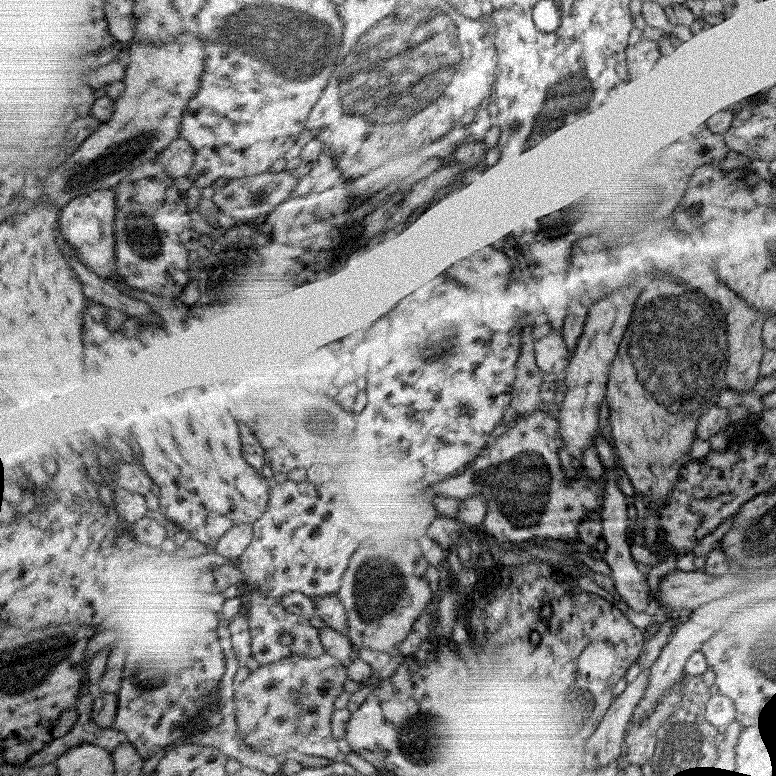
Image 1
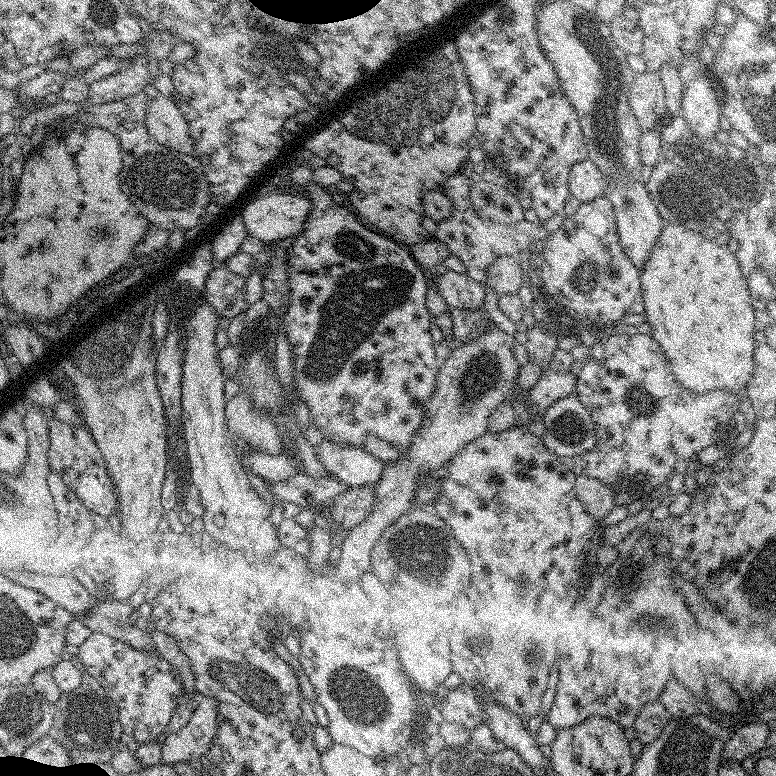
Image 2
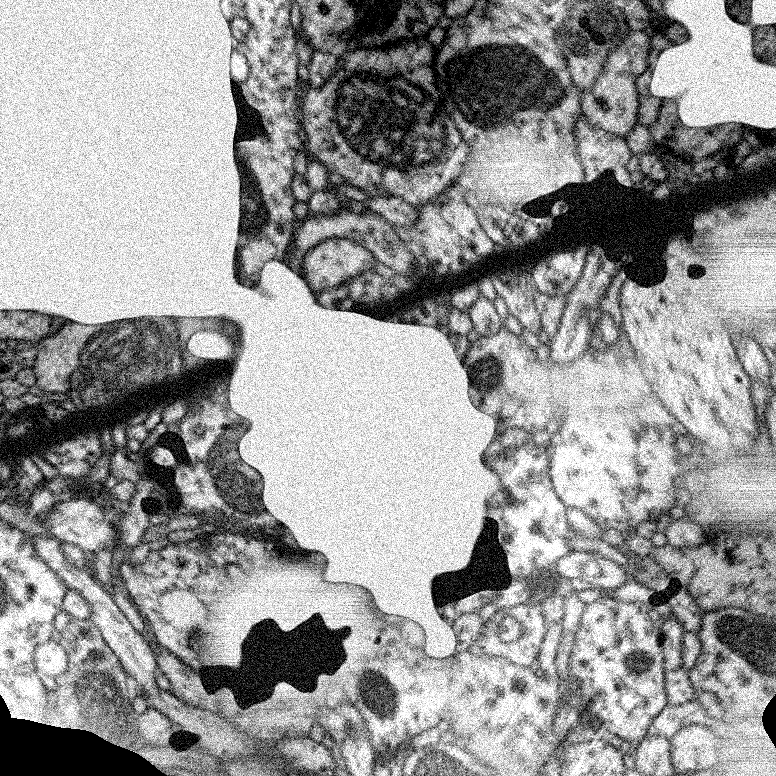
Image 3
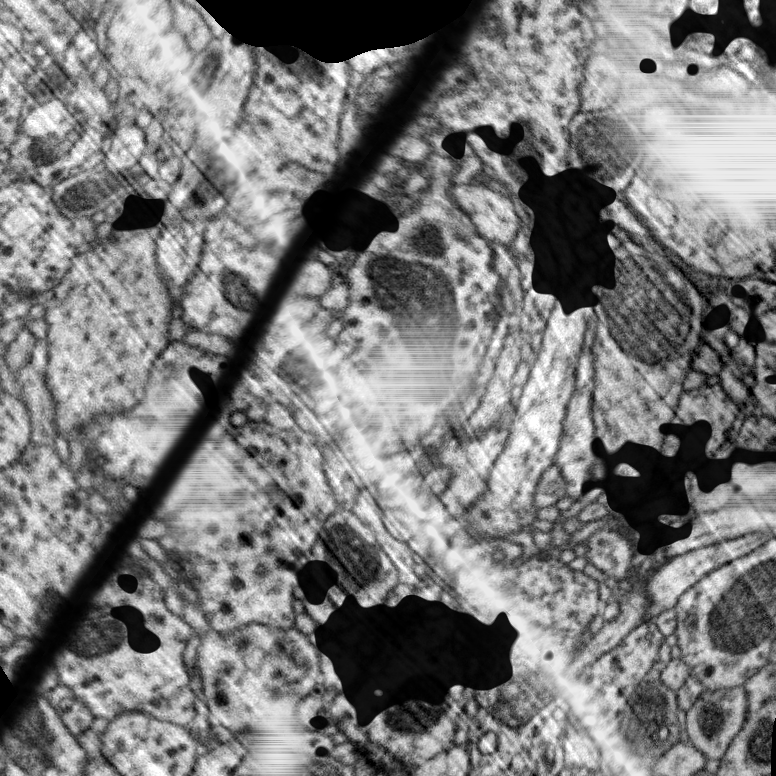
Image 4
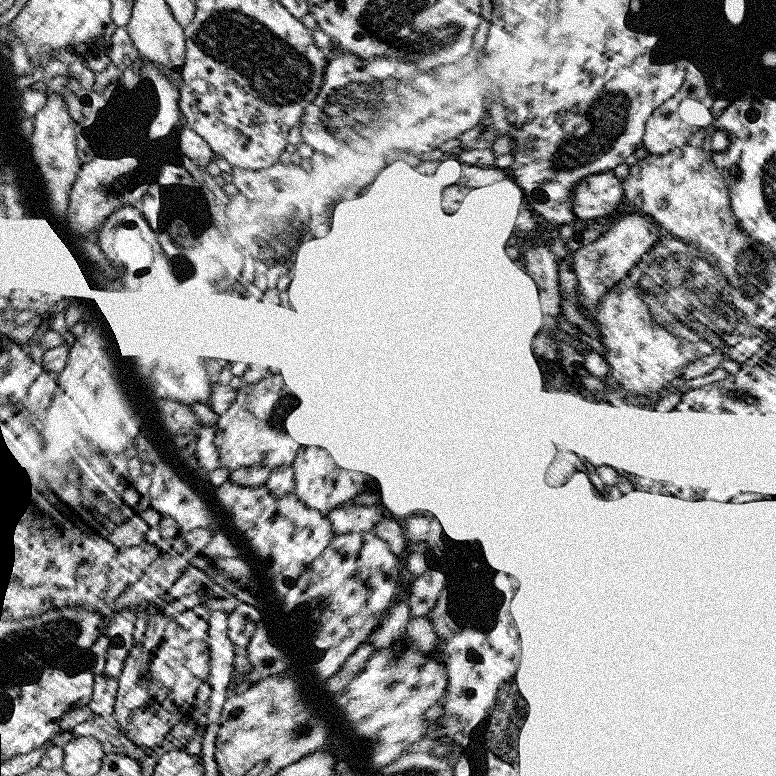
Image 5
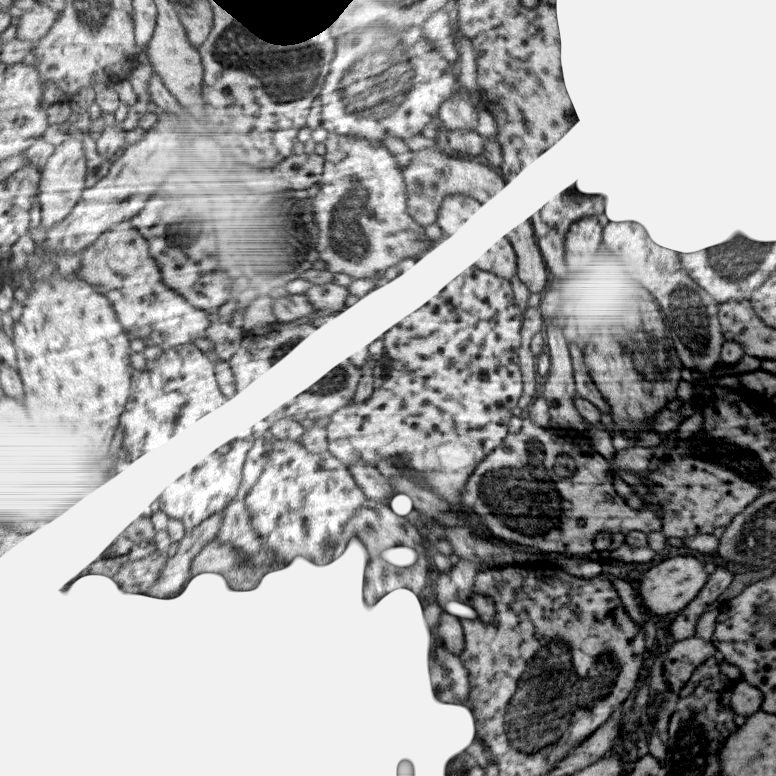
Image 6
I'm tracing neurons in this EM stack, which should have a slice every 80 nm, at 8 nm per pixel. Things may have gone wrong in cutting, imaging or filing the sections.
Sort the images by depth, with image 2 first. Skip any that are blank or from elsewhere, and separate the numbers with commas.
2, 4, 1, 3, 5, 6

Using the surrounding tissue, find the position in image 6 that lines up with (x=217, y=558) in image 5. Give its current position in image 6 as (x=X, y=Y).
(x=219, y=552)

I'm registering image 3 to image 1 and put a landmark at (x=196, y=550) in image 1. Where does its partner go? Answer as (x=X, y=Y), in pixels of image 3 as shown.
(x=628, y=540)

